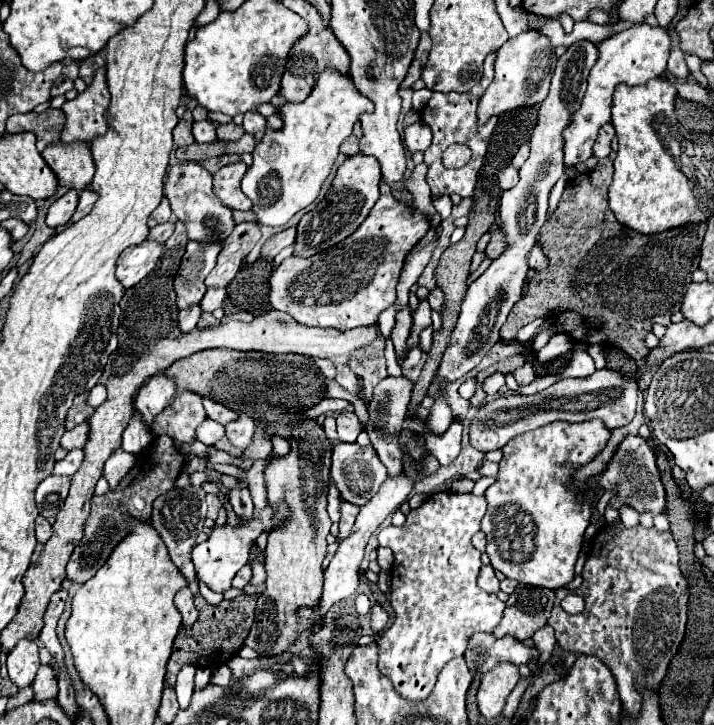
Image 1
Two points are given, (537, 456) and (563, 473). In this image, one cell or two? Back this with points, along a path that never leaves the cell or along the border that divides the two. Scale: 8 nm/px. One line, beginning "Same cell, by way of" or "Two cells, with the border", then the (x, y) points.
Same cell, by way of (550, 468)

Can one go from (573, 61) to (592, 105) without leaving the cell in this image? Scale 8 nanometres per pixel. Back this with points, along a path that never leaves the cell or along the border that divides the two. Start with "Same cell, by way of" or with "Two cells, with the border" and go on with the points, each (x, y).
Two cells, with the border (566, 167), (564, 163), (563, 132), (571, 125), (572, 117), (579, 110), (583, 101), (591, 68), (595, 65), (598, 58), (598, 50), (595, 44)

